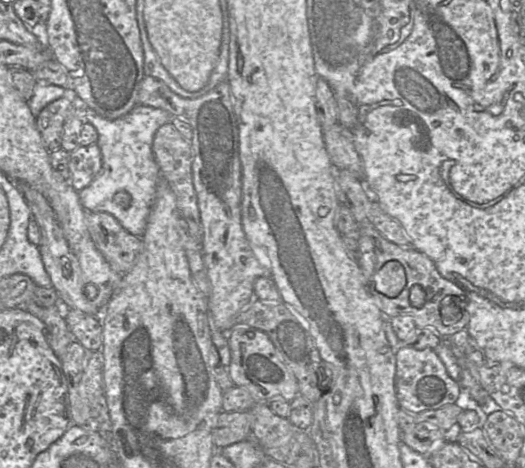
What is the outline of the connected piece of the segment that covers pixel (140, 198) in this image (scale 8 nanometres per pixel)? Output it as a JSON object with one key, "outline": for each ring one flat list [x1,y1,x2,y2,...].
{"outline":[[84,102,76,103,76,114,94,126,98,133,97,145,102,155,102,170,89,186,78,192,80,202,87,212,105,212,113,215,130,234,142,241,148,217,156,198,160,170,152,152,154,135,159,127,169,123,172,116,163,109,137,105,128,114,109,120,89,108]]}

